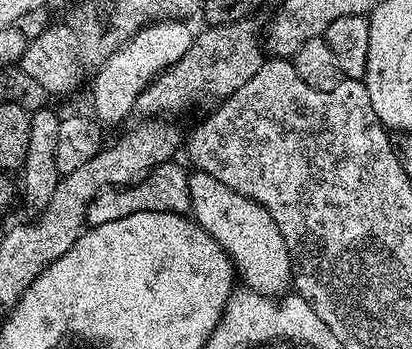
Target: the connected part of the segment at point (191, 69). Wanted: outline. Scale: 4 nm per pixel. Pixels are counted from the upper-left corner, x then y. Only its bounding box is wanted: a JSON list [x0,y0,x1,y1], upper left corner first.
[134,20,265,116]

